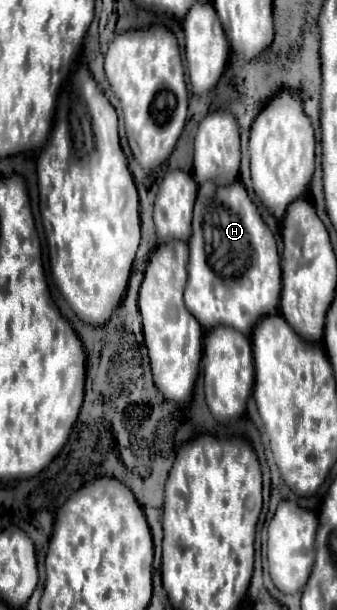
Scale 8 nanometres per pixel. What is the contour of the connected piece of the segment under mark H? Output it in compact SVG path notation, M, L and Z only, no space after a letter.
M206 181L206 185L198 187L198 201L194 205L194 221L188 249L188 285L184 291L184 303L204 329L226 325L244 335L250 335L260 317L278 311L282 271L276 239L264 223L242 181L232 181L230 185L214 185L214 181Z

